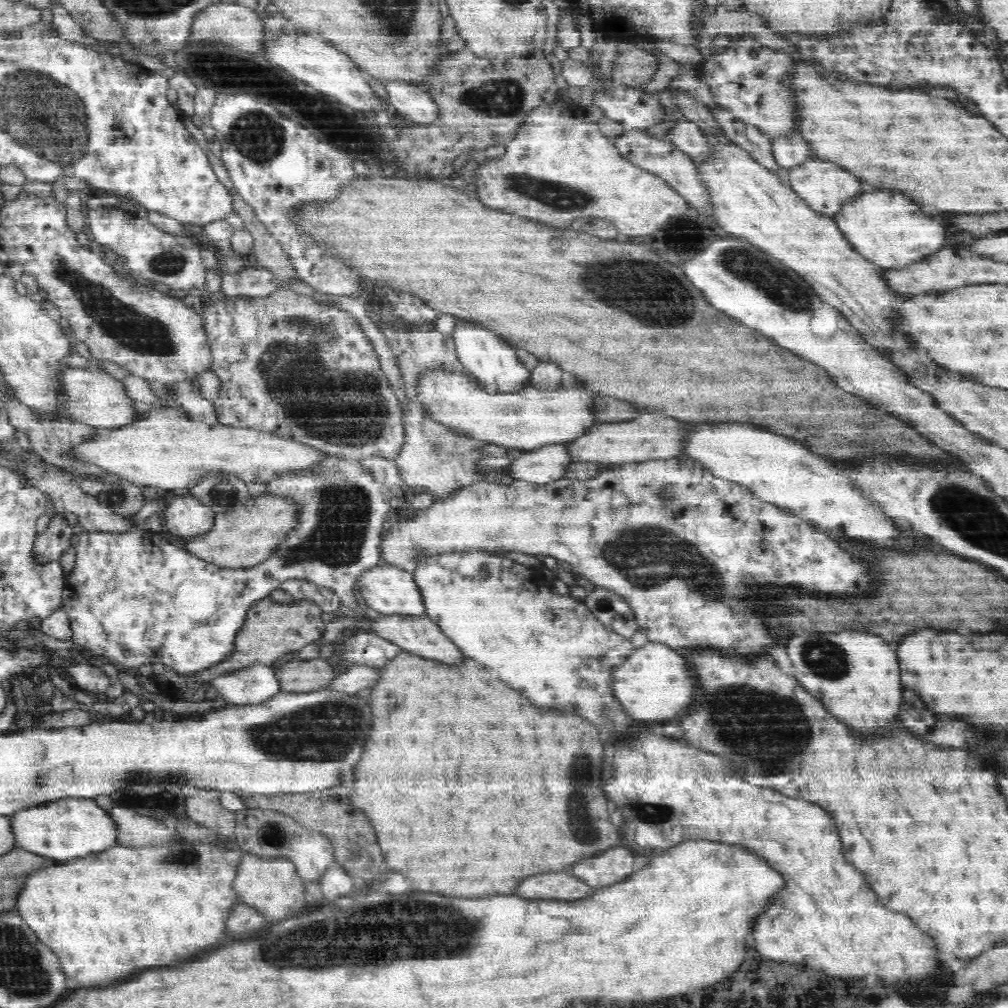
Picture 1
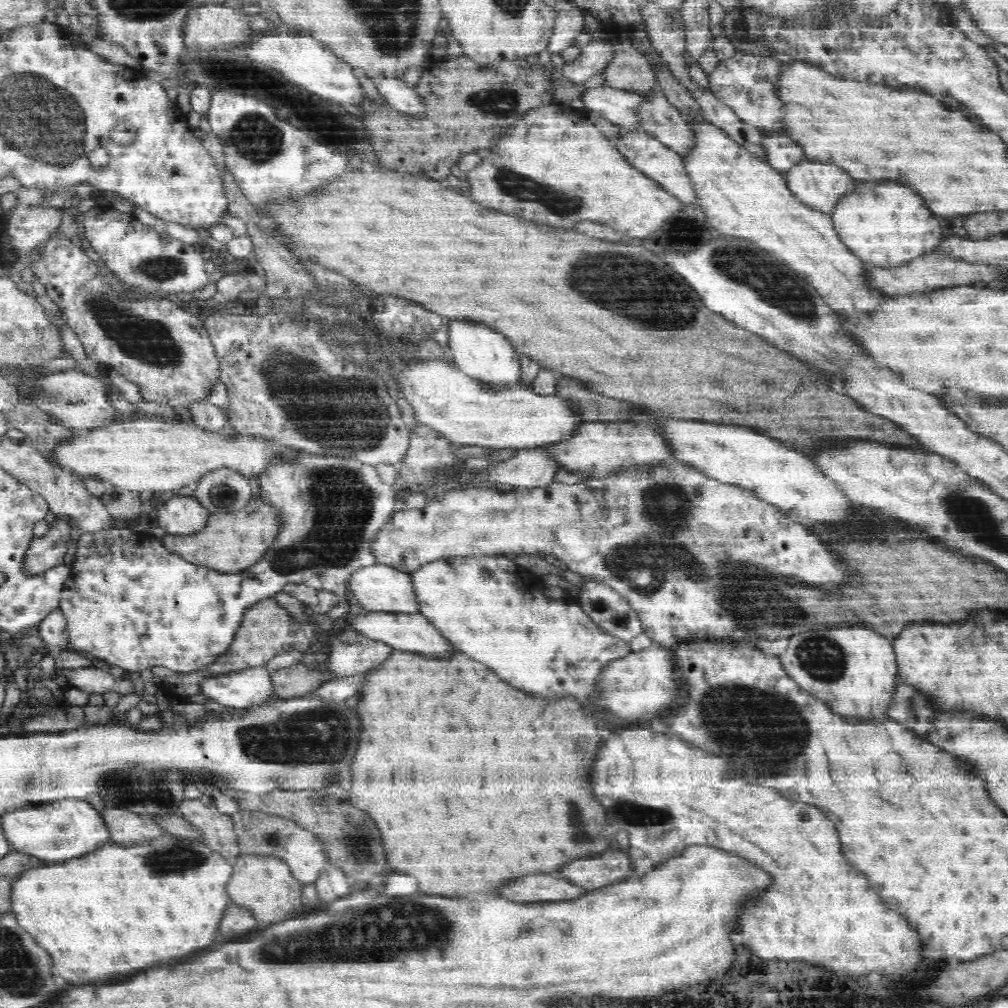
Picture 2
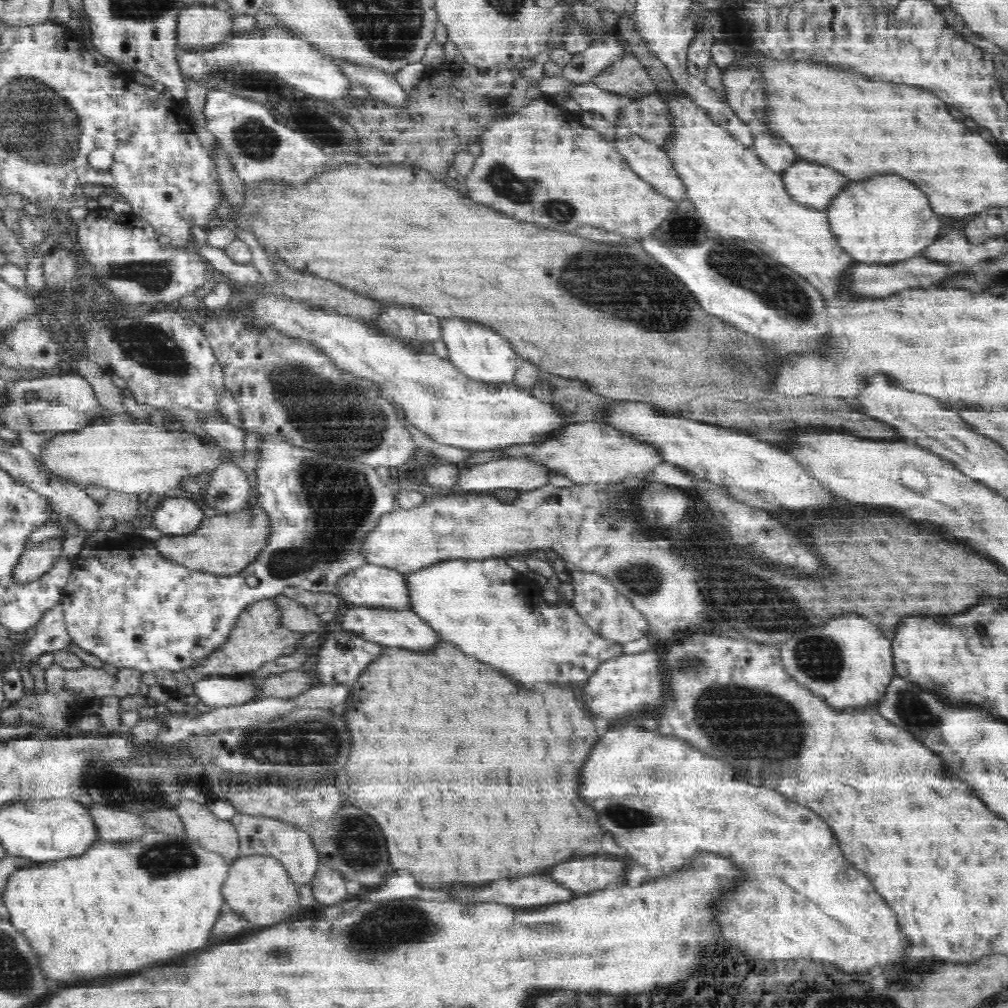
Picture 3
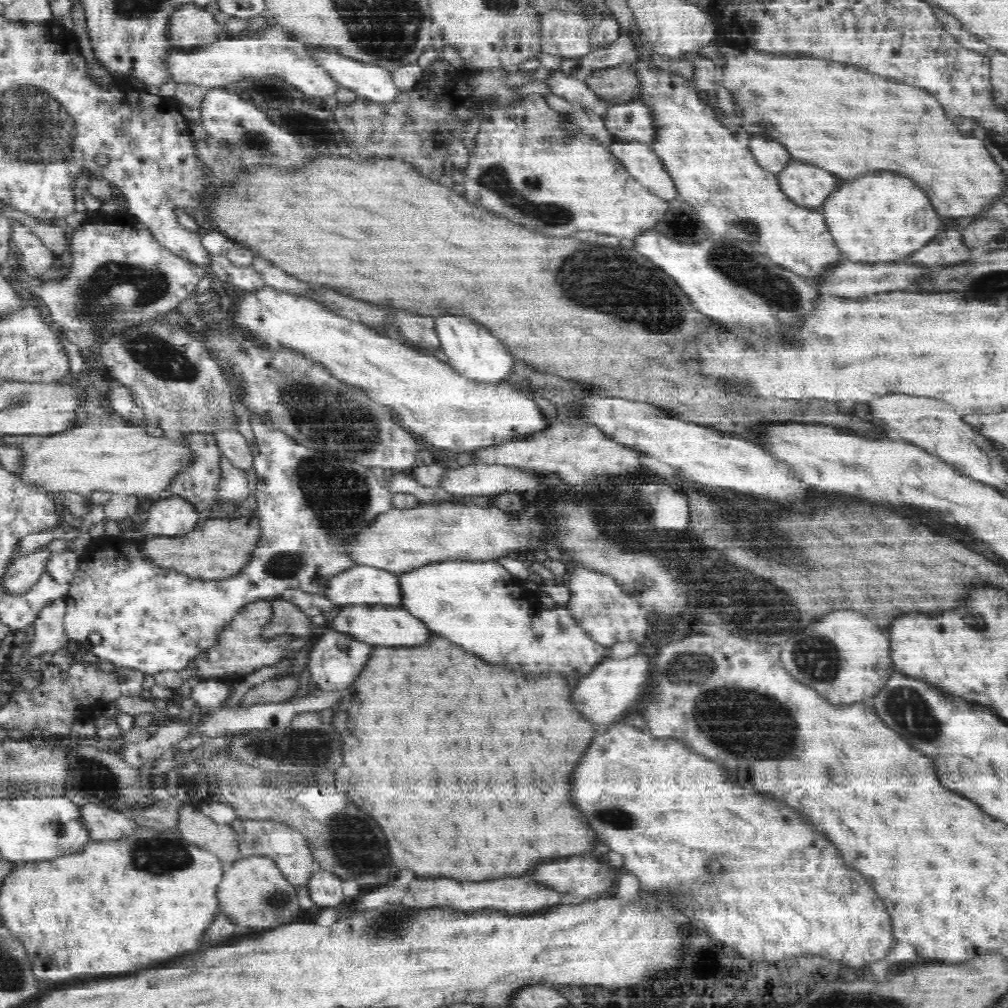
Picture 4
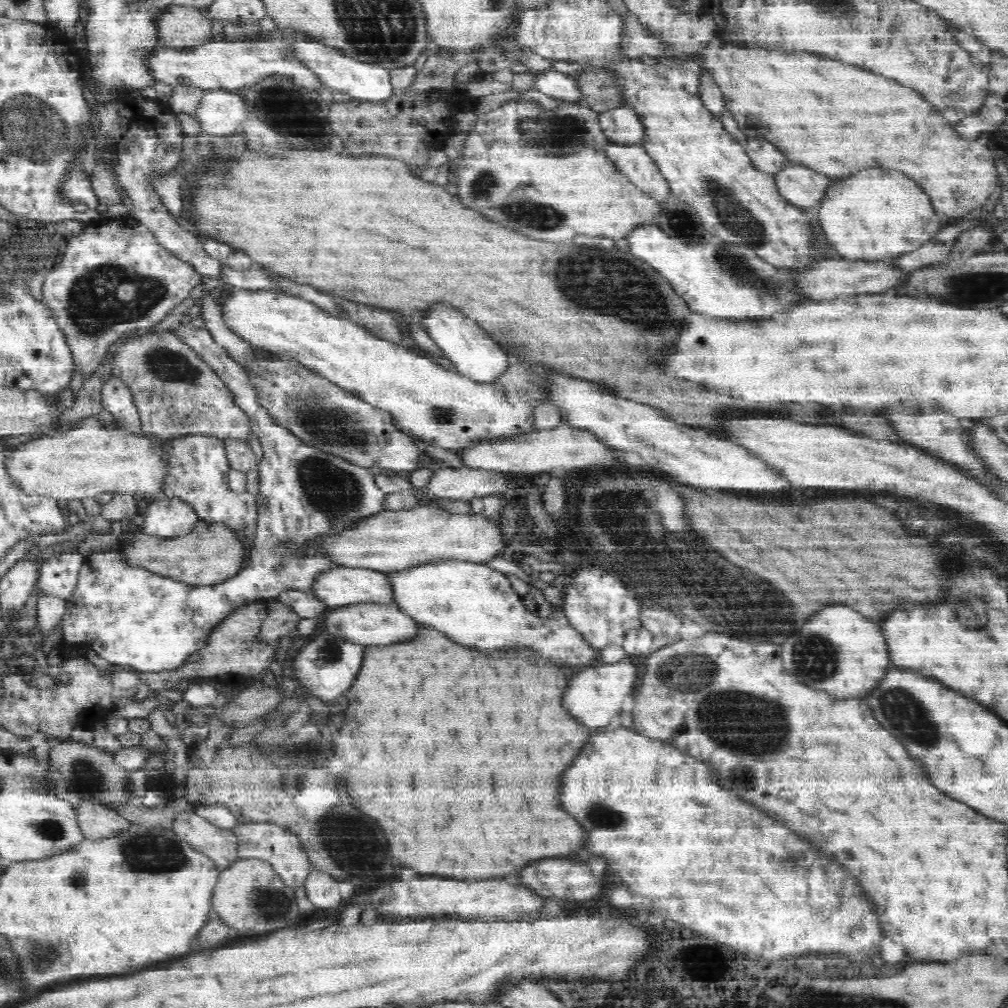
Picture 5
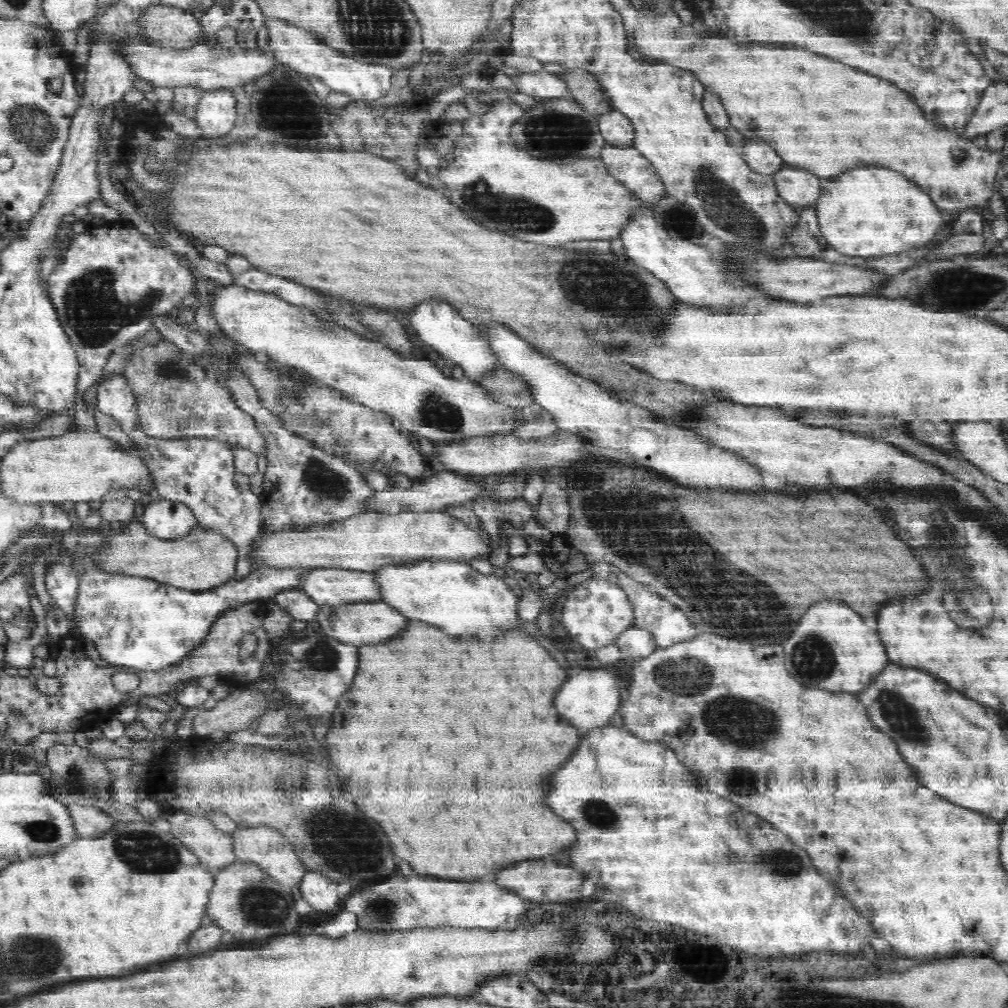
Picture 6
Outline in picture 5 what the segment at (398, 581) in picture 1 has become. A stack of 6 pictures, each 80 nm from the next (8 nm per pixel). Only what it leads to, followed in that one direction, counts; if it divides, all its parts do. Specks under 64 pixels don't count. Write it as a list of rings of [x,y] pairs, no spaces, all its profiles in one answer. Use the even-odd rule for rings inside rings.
[[[340,567],[329,570],[317,578],[313,593],[326,602],[329,609],[349,605],[395,604],[393,582],[389,573],[371,568]]]

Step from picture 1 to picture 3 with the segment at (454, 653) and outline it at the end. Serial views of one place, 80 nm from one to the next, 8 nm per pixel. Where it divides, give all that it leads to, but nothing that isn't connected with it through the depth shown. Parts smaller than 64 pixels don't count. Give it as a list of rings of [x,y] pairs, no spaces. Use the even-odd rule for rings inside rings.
[[[369,607],[350,608],[341,620],[341,626],[346,631],[355,632],[370,642],[380,642],[384,646],[394,648],[406,648],[414,652],[424,650],[436,650],[440,644],[440,634],[430,628],[428,622],[424,622],[421,616],[412,611],[391,611],[382,609],[370,609]]]

